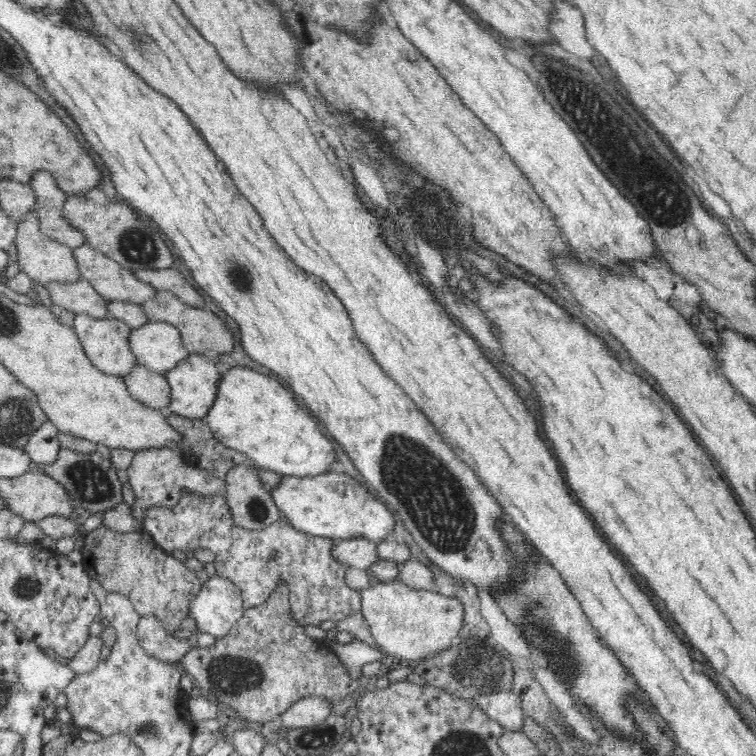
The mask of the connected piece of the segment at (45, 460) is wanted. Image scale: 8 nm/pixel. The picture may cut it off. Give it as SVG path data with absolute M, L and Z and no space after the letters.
M46 421L28 438L23 450L38 466L54 464L54 460L58 458L58 452L60 452L59 434L58 428Z

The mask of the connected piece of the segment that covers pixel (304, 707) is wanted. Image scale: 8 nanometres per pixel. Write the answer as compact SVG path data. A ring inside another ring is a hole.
M304 697L297 700L280 715L282 728L302 728L323 723L332 711L328 700L321 697Z

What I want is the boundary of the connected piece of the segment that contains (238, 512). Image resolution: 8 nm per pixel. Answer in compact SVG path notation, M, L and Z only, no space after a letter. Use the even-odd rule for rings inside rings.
M249 463L234 466L226 472L224 481L224 498L225 511L231 517L236 525L248 530L262 530L268 528L277 521L283 520L279 509L271 501L270 492L262 487L259 481L258 473Z

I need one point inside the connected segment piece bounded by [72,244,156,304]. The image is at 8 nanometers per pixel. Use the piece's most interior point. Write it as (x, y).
(114, 282)

